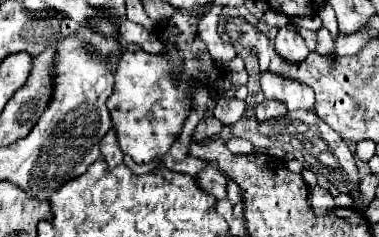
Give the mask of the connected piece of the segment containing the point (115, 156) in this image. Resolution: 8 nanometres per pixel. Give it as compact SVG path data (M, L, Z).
M111 128L111 130L103 136L101 156L107 160L107 166L109 166L109 168L113 168L113 166L117 166L117 164L123 162L123 152L121 152L121 148L119 148L115 128Z

